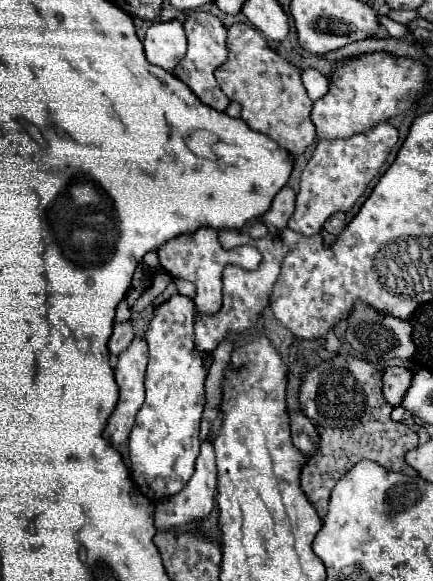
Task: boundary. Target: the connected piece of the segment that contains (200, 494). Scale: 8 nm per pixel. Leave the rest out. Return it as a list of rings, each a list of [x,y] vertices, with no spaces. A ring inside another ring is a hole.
[[[203,440],[201,442],[201,452],[195,460],[195,472],[191,476],[191,480],[187,482],[187,486],[171,496],[171,498],[163,498],[157,502],[157,508],[155,508],[155,526],[161,528],[161,530],[169,530],[169,528],[177,528],[177,526],[183,526],[187,522],[193,522],[193,520],[203,520],[209,516],[209,512],[213,510],[213,504],[215,504],[215,490],[217,488],[217,468],[215,468],[215,450],[213,450],[213,444],[211,440]]]

